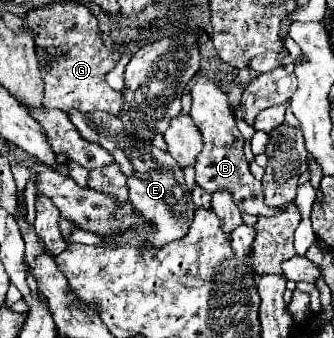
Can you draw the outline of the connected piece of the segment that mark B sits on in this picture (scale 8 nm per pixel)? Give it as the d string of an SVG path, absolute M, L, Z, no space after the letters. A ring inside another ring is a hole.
M196 75L192 85L192 109L190 115L200 129L204 137L204 149L196 157L196 183L204 187L208 193L226 189L232 193L236 205L240 211L248 211L248 214L270 216L277 212L277 208L270 208L264 205L264 191L262 183L256 181L248 169L248 161L244 157L244 137L236 127L234 111L228 103L226 93L208 79L206 75Z

